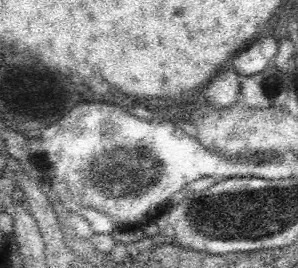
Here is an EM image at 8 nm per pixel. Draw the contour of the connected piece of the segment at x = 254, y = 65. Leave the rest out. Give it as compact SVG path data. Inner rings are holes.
M263 36L255 42L251 42L235 60L235 68L239 74L251 76L259 70L265 70L267 63L274 58L279 48L279 41L271 36Z

